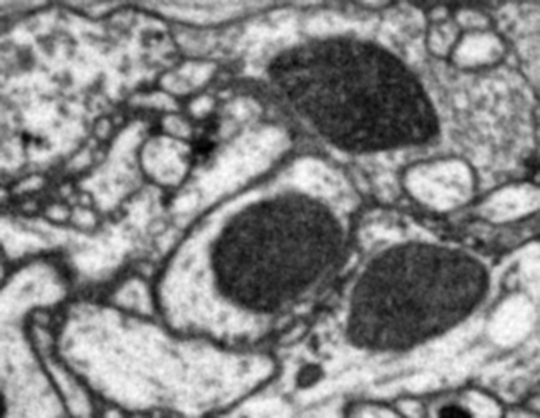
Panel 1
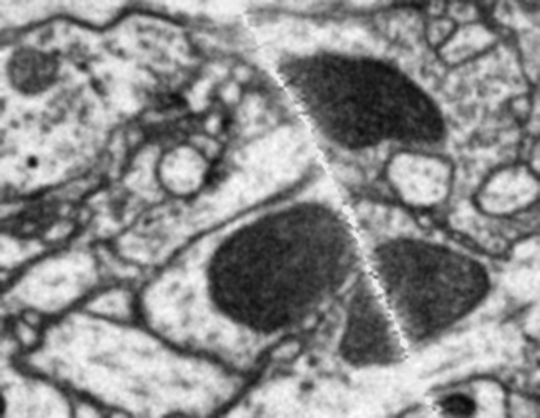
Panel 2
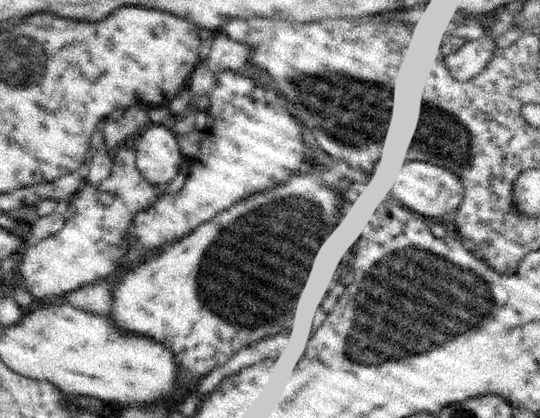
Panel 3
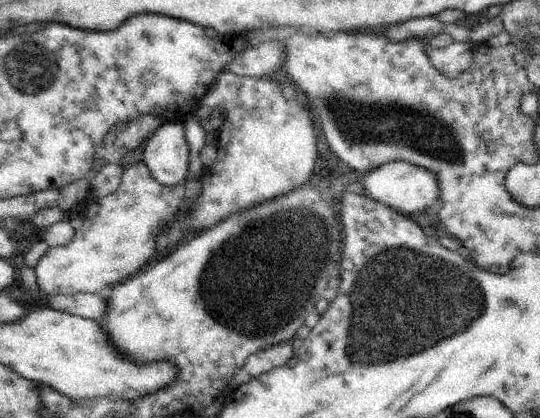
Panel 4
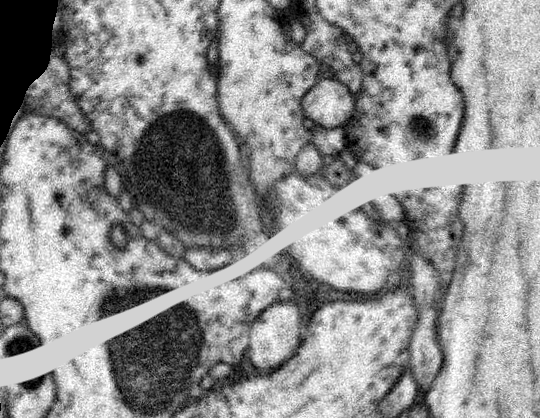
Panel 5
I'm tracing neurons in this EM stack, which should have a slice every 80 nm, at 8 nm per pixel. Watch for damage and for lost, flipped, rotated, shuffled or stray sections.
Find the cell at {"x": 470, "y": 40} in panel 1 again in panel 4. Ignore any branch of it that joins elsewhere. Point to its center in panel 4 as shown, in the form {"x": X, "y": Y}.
{"x": 456, "y": 59}

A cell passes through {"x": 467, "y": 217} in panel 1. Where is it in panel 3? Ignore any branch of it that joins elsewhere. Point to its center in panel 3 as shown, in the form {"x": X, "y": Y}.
{"x": 539, "y": 192}

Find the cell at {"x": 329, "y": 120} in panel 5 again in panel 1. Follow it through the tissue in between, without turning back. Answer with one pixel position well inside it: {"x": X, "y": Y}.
{"x": 168, "y": 161}

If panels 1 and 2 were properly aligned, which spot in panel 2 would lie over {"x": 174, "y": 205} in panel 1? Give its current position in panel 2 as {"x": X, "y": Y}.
{"x": 186, "y": 216}

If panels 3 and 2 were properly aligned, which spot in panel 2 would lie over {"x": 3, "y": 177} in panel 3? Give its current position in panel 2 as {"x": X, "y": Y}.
{"x": 12, "y": 186}

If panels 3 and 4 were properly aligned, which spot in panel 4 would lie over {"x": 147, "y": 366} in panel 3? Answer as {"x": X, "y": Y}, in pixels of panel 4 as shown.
{"x": 158, "y": 370}

